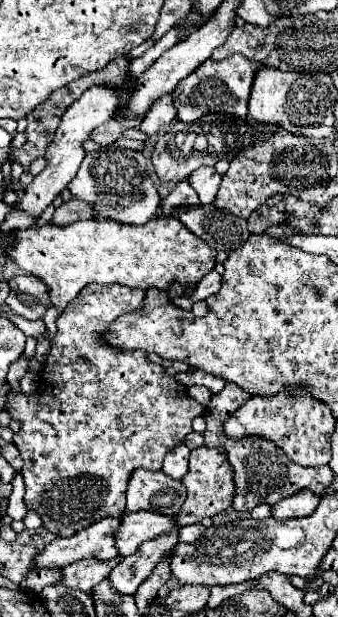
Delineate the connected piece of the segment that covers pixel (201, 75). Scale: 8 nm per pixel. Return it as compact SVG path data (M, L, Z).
M233 55L225 61L207 59L187 79L183 79L179 83L179 87L173 91L179 119L183 123L191 123L203 115L209 115L209 113L229 113L229 115L245 117L249 91L251 91L253 79L261 67L263 67L261 63L243 59L243 55Z

